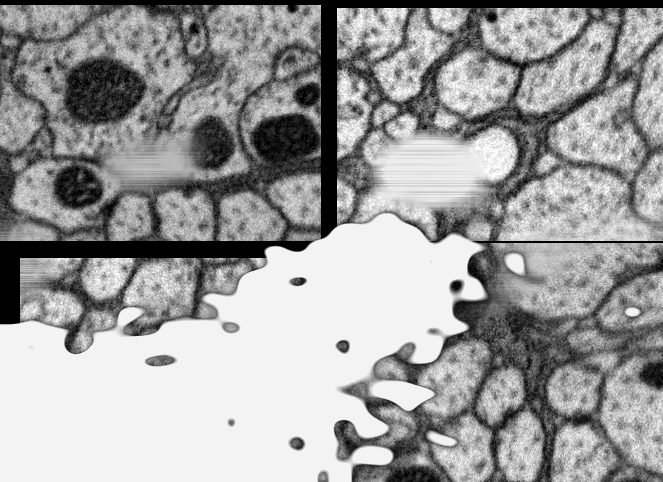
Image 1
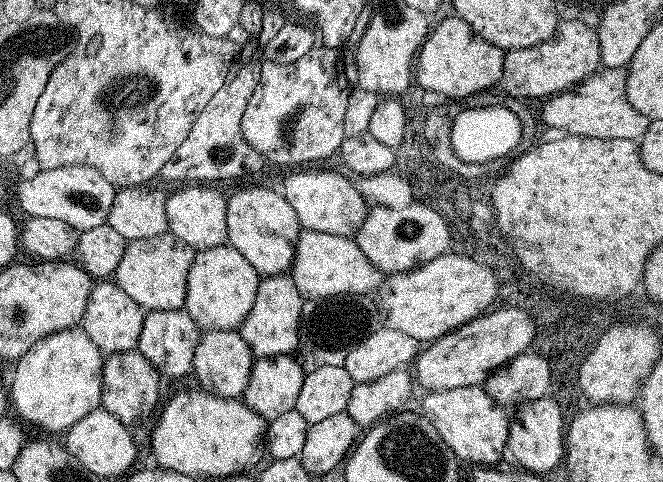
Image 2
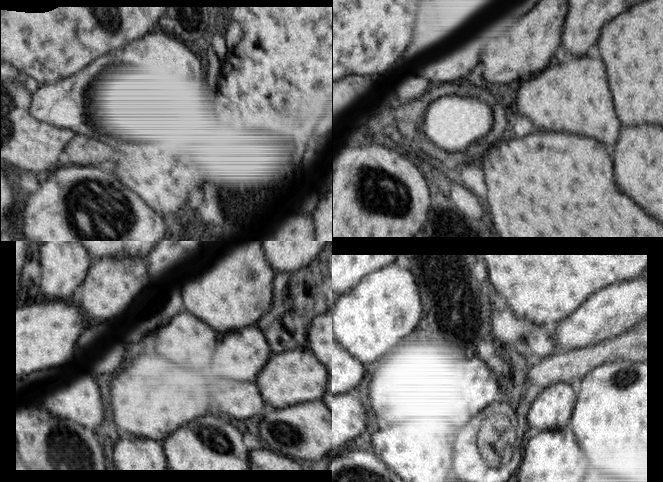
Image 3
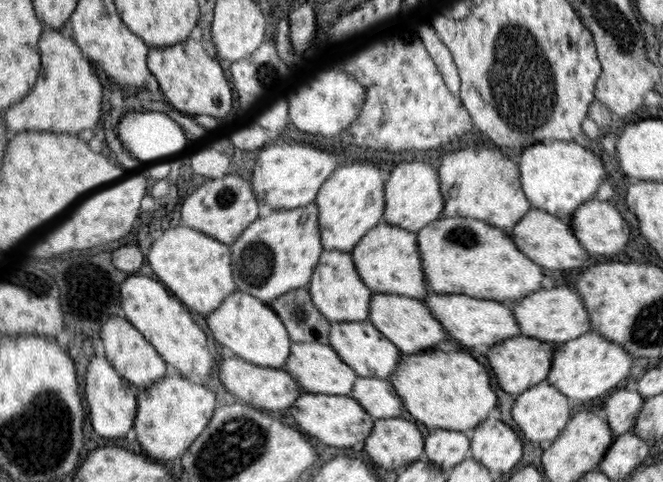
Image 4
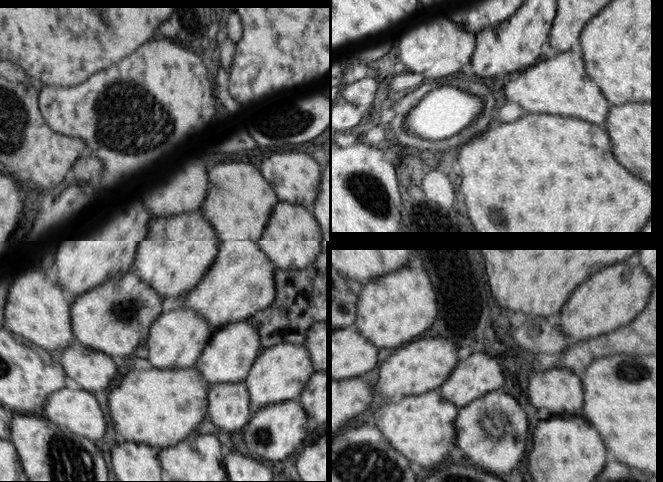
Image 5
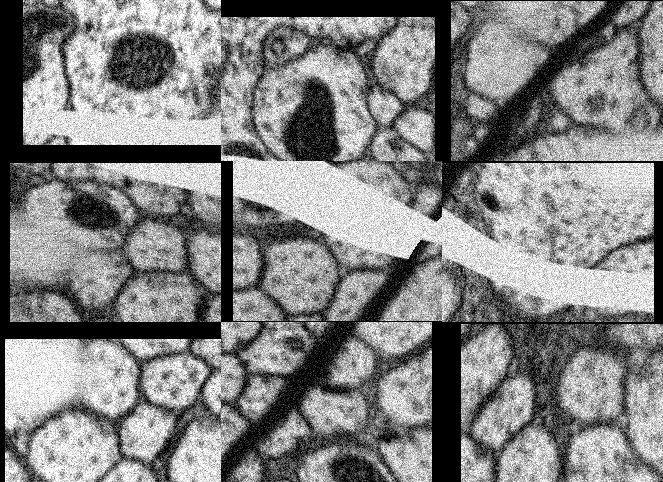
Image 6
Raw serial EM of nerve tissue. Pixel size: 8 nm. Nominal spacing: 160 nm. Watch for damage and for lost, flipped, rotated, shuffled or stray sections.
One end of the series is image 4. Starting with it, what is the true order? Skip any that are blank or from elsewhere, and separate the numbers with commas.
4, 2, 6, 1, 5, 3

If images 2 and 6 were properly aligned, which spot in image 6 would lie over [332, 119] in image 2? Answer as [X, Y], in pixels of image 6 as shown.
[355, 119]

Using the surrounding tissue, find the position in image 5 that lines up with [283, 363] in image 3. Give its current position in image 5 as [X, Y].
[264, 361]

